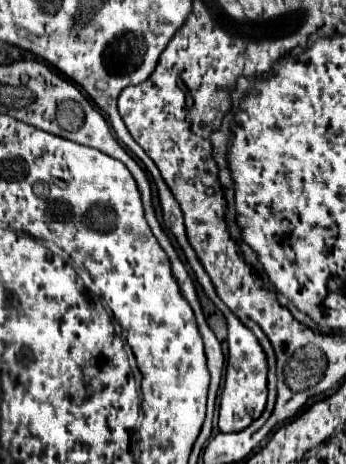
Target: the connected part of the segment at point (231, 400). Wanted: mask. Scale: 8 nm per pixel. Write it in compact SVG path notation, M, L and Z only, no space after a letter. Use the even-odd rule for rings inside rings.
M203 282L205 294L213 300L213 304L225 314L227 326L229 326L229 352L231 360L227 362L227 374L225 374L225 386L221 394L221 404L219 404L219 430L221 432L239 432L247 428L253 420L257 420L267 402L267 356L257 340L257 336L223 304L223 300L217 296L213 282Z

